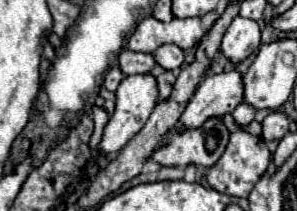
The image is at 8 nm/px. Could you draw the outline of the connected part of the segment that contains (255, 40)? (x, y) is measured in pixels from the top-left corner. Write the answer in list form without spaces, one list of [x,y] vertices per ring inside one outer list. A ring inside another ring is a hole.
[[[237,16],[223,36],[221,52],[227,60],[231,60],[231,64],[237,66],[249,54],[253,54],[259,48],[259,44],[261,44],[261,34],[257,22]]]

